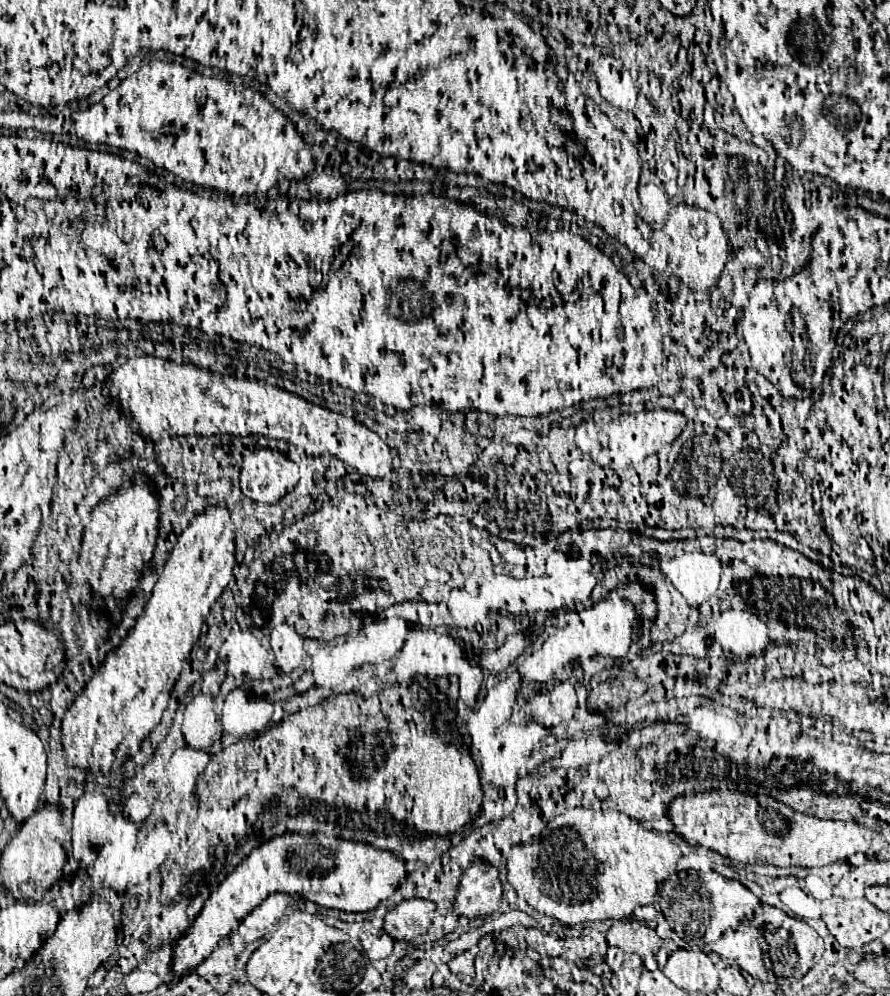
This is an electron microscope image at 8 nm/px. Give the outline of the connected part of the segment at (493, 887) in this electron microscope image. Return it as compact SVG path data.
M474 864L462 876L460 890L456 896L454 914L468 920L494 916L502 912L506 900L502 898L502 884L498 880L498 870L484 864Z

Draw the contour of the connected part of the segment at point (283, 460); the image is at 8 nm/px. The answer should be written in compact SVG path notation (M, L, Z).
M252 450L240 466L242 494L260 504L274 504L274 502L282 500L286 494L294 492L298 480L300 480L300 474L298 474L298 468L294 466L294 462L290 462L286 456L282 456L274 450Z

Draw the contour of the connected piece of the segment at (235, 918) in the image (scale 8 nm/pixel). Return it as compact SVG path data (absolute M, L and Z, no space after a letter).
M284 832L274 836L254 848L204 902L200 918L174 948L174 976L184 980L188 974L196 972L200 962L226 946L242 920L272 894L280 892L292 898L306 898L322 908L340 912L370 912L398 890L402 878L400 862L392 854L370 844L324 834L304 836L298 832Z

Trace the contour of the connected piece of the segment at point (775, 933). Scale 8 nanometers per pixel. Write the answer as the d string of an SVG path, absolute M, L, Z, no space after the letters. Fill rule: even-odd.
M768 905L768 910L764 910L764 940L768 942L768 955L765 954L764 959L759 960L764 960L762 962L765 964L768 964L768 960L770 960L770 970L776 976L794 976L794 978L800 978L814 964L816 952L818 952L818 956L822 954L822 936L810 924L806 924L804 920L796 920L790 914L784 914L784 911L779 909L779 905Z

